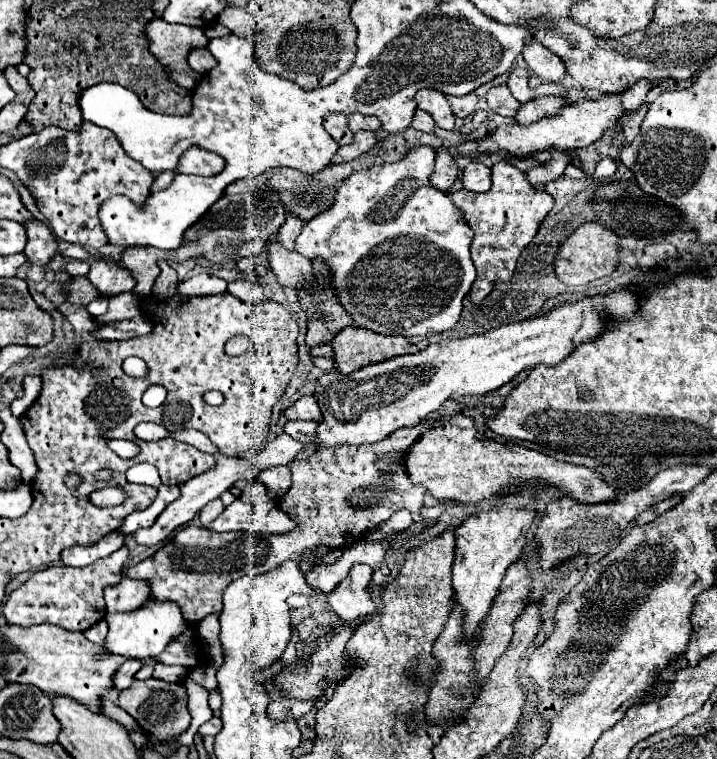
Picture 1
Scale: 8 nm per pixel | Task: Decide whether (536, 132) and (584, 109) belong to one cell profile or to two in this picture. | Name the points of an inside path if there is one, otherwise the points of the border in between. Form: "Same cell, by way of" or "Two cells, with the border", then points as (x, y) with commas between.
Same cell, by way of (582, 117)

